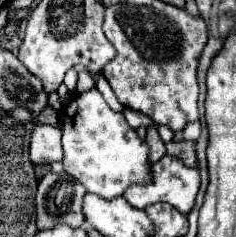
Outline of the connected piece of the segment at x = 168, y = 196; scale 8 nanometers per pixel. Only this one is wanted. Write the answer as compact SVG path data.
M165 155L153 165L153 183L151 185L131 185L123 195L129 205L135 209L145 209L153 203L169 203L187 215L199 193L201 177L199 171L187 167L181 159Z

